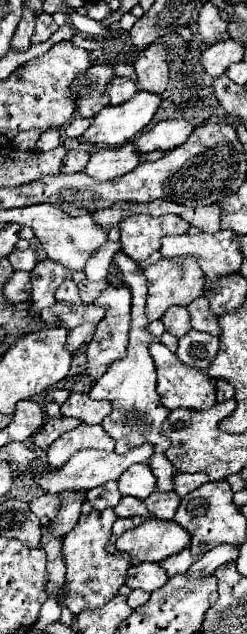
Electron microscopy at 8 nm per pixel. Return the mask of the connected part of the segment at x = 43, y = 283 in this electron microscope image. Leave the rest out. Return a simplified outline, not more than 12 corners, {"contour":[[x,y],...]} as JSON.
{"contour":[[51,259],[31,271],[31,307],[41,311],[55,303],[63,281],[81,283],[83,271],[71,273]]}

